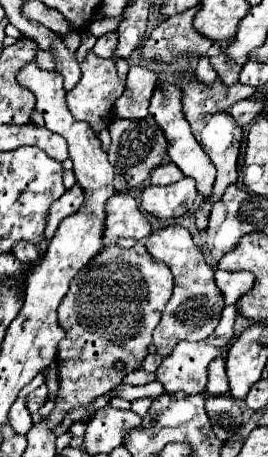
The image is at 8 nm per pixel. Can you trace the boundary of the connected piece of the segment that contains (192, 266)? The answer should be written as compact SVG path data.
M171 225L171 227L165 227L161 231L155 231L145 239L145 245L147 245L147 251L157 261L163 261L175 277L173 295L163 309L159 325L153 331L153 345L157 347L157 353L167 357L167 353L171 353L171 349L179 341L185 341L185 339L187 341L203 341L203 339L207 339L215 331L215 325L219 323L219 317L221 317L225 303L223 303L223 295L221 295L219 287L215 285L213 267L205 261L205 255L193 243L193 239L185 227Z

